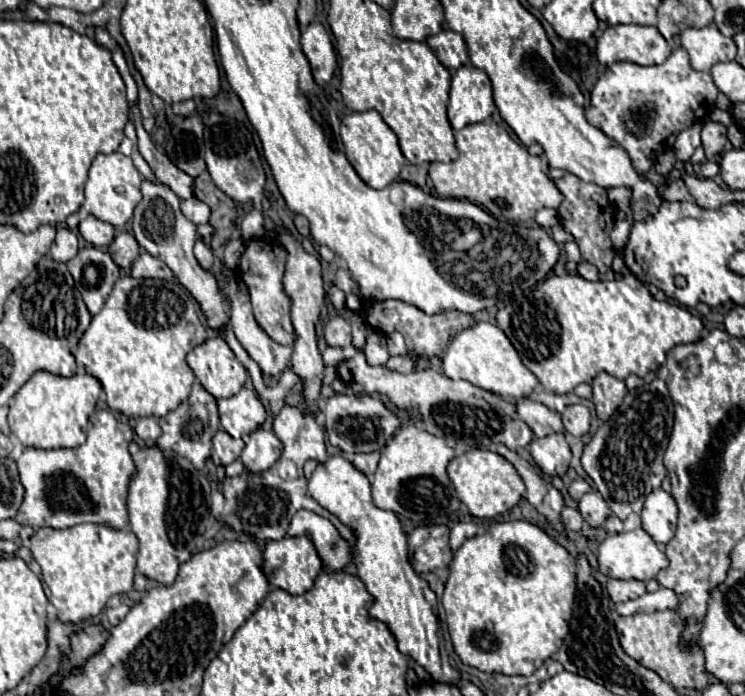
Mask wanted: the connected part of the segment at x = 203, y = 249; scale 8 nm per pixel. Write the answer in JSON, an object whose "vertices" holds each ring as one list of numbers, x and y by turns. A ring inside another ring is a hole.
{"vertices":[[198,241,196,245,194,245,194,257,198,259,198,263,200,263,200,267,202,269,210,269,212,267,212,251,202,243,202,241]]}

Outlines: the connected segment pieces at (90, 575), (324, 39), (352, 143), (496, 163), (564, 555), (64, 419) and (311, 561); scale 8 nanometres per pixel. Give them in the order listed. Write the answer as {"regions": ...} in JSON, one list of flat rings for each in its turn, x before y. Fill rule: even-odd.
{"regions":[[[82,523,70,527,66,531,54,531,50,527,38,529,30,539,30,551,42,569,42,579,50,587,50,603,58,611,58,619,62,623,84,623,90,617,96,617,114,595,124,595,132,589,134,569,136,569,136,553,138,539,132,531,114,531,106,525]],[[312,21,308,27,302,29,302,51,312,65,312,75,316,83,330,83,332,73,336,69,336,51,322,23]],[[374,109,362,111,362,113,352,113,342,119,342,141,346,147,346,157,350,165,356,169,360,179,372,187,372,189,384,189,392,181,398,179,402,165,406,163,406,157,402,155,398,147,398,139,394,131,384,123,382,115]],[[494,121,472,123,454,135,460,153,458,159,450,163,430,163,430,179,440,197,468,199,484,207,496,219,520,221,534,219,534,215,544,207,558,209,564,201,564,195,548,177,548,165,544,159,530,155,526,147,516,143,502,125]],[[528,521,492,523,486,533,466,539,454,553,442,605,448,633,462,663,486,673,532,675,568,635,576,595,576,559,540,527]],[[48,371,34,373,22,389,10,401,10,431,18,437,24,447,38,449,58,449,58,447,78,447,86,441,86,421,96,407,102,385,98,379,86,373,76,373,72,377,60,377]],[[286,537,282,541,268,541,262,553,262,569,270,583,270,587,284,589,292,595,306,593,316,575,322,571,322,561,318,559,318,553,314,551,314,545,306,537],[274,573,276,573,276,585,274,585]]]}

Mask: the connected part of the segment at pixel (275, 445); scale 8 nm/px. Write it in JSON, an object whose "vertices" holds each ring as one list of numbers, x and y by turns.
{"vertices":[[260,427,248,435,240,459,244,461,248,471,258,473,270,469,280,459,280,455,282,455,282,441,278,439,278,435,270,429]]}

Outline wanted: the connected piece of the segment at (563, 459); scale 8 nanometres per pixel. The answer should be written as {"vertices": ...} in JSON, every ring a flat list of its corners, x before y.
{"vertices":[[552,433,542,439,534,439,530,443,530,455,534,463,542,469,546,475,564,475,570,467,570,447,564,437,564,433]]}

